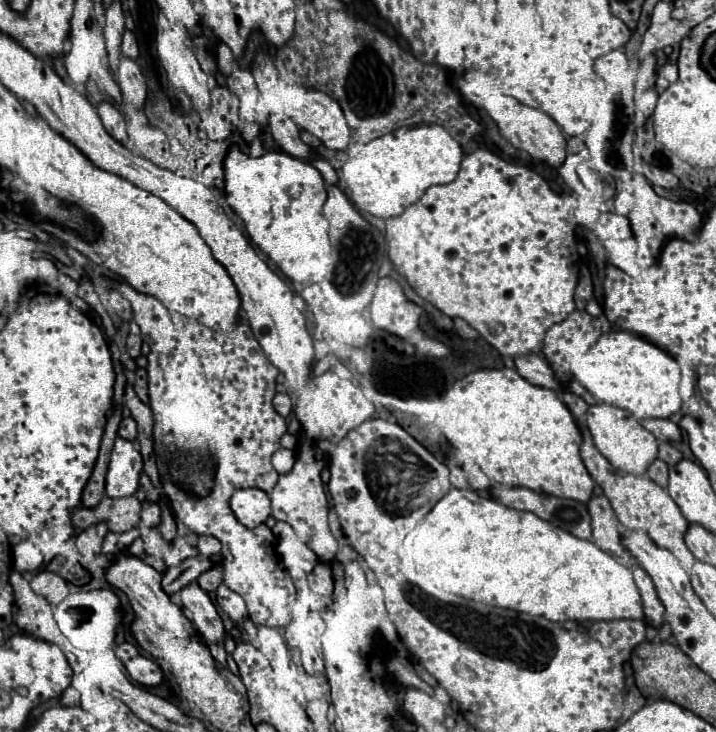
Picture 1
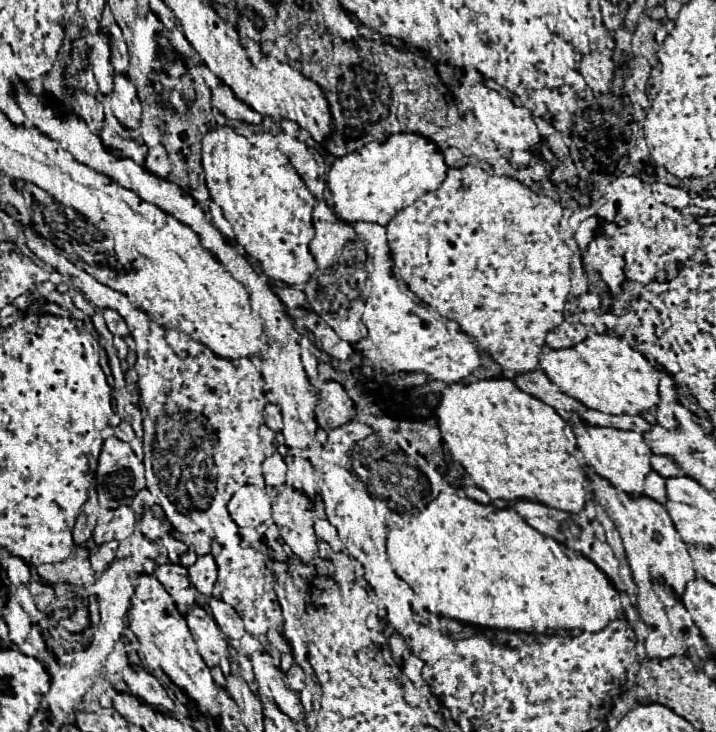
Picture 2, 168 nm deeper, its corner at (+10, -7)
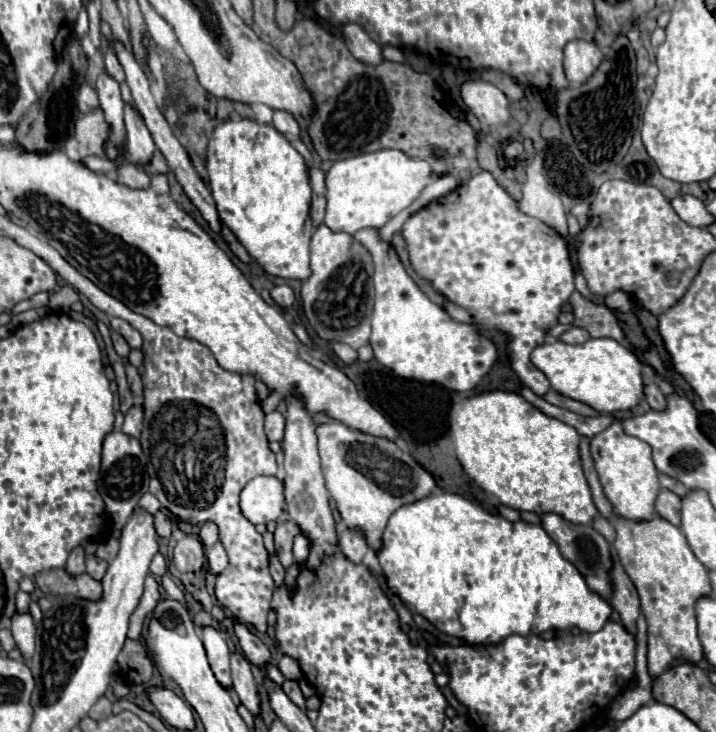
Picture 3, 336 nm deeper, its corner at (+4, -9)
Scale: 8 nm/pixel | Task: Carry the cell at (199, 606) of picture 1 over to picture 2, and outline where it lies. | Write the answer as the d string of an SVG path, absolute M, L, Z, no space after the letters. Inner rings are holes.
M191 606L185 618L191 632L197 636L199 654L203 656L205 664L209 666L219 664L219 660L227 654L227 642L213 616L199 606Z

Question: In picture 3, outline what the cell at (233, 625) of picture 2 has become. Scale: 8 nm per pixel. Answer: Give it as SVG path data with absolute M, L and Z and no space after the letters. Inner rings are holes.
M235 622L235 634L239 638L239 644L241 644L241 650L245 652L245 658L255 664L257 668L265 670L265 666L269 664L271 660L271 652L269 648L241 622Z

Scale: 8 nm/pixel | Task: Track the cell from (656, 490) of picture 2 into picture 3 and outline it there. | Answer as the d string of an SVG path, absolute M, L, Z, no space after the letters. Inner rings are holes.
M661 490L657 502L655 502L655 510L661 518L665 518L667 522L679 526L681 524L681 498L669 490Z

